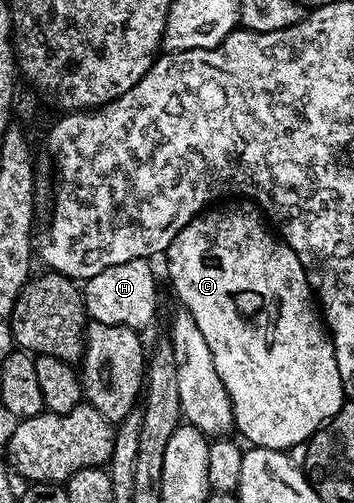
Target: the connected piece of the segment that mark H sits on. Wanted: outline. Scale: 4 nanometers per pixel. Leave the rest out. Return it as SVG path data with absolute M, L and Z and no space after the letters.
M150 259L130 260L89 277L81 288L88 317L96 324L120 324L136 330L149 327L155 320L155 272L151 264Z

